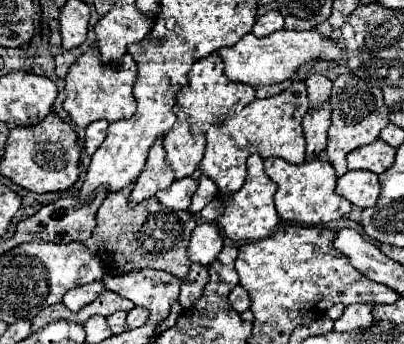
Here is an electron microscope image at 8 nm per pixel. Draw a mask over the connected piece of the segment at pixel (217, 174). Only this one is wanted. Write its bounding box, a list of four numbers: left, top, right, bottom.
[200,81,308,193]

